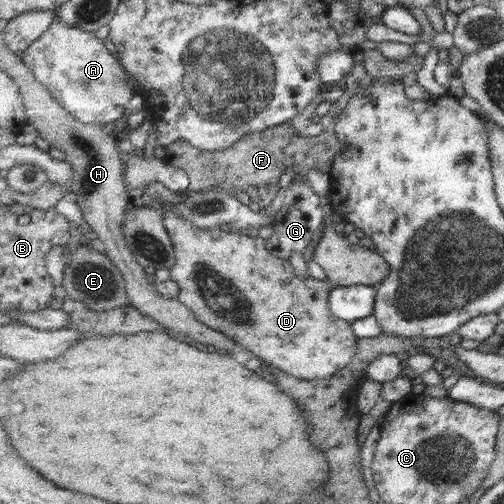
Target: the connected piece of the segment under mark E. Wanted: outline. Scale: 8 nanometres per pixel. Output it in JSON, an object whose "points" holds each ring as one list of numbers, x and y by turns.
{"points":[[81,243,72,252,72,258,70,265,64,268,64,289,70,298,85,302,93,310,111,310,129,304,126,279,102,249,92,249]]}

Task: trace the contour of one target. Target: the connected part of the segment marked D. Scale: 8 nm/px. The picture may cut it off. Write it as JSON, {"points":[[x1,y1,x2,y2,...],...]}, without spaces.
{"points":[[172,210,164,212,164,223,176,250,176,263,170,270,170,278,179,284,180,295,178,299,183,302,183,304,186,304,203,324,232,338,235,342,238,342,243,349,261,357,267,364,302,379,331,378,335,373,338,373,341,369,349,366,351,361,354,360,355,353,358,352,359,338,355,334,354,328,349,321,343,320,332,313,332,310,330,309,330,294,334,285,329,282,327,278,317,280,310,276,304,278,295,274,295,270,293,270,293,266,291,266,289,261,274,255,266,246,267,240,259,235,256,237,248,236,244,231,236,231,233,229,227,233,219,229,219,227,199,228,190,220,181,218,176,212,172,212]]}

